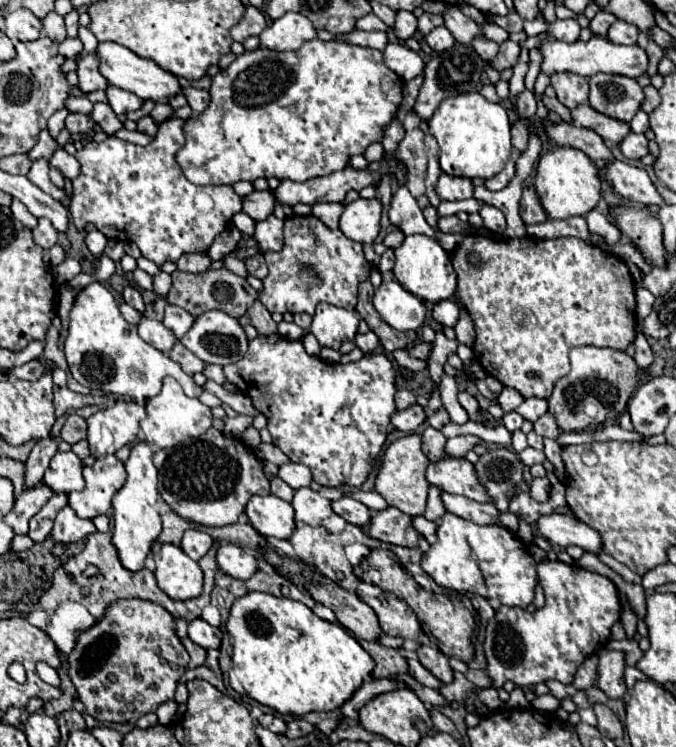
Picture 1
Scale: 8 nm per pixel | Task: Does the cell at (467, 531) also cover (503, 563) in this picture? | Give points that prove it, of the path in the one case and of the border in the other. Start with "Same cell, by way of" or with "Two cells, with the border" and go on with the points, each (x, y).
Same cell, by way of (498, 559)

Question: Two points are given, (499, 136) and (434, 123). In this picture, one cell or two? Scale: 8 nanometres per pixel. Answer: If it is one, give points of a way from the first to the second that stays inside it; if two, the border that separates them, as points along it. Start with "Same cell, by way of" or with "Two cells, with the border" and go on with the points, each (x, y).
Same cell, by way of (467, 129)

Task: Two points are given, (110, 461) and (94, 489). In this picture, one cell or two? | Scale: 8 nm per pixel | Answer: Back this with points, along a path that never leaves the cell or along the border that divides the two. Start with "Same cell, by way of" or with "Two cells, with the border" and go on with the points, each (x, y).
Same cell, by way of (106, 478)

